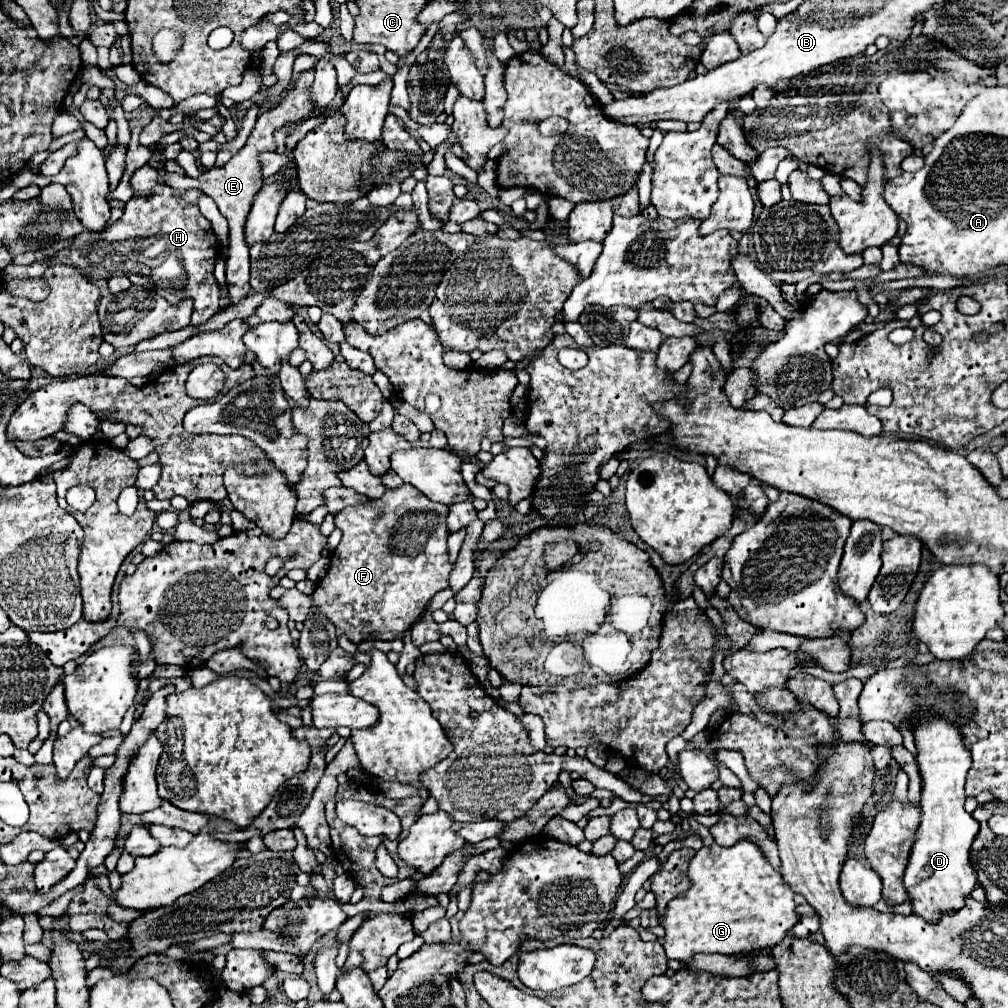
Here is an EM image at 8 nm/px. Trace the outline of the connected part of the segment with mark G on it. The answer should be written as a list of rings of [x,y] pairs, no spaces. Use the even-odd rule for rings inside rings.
[[[740,840],[734,846],[702,846],[688,868],[690,888],[666,906],[664,950],[668,958],[688,962],[698,952],[738,954],[776,946],[798,922],[794,890],[770,866],[760,846]]]

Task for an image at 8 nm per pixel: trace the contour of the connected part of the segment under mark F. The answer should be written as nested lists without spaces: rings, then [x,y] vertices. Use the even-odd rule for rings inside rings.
[[[410,484],[386,488],[384,496],[378,500],[368,500],[344,508],[334,518],[336,528],[342,530],[342,540],[330,558],[326,576],[320,580],[320,584],[310,596],[298,592],[296,588],[286,590],[276,600],[278,606],[286,608],[290,620],[304,622],[314,604],[320,608],[322,614],[330,618],[330,622],[334,622],[338,634],[346,634],[352,642],[368,640],[366,636],[370,632],[380,634],[382,640],[394,640],[402,636],[422,616],[434,594],[448,588],[448,576],[454,566],[448,560],[446,538],[450,532],[446,526],[446,514],[446,504],[426,498]]]

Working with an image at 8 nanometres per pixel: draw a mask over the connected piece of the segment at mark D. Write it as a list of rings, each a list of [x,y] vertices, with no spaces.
[[[926,710],[912,720],[910,726],[922,774],[922,816],[910,850],[904,886],[914,906],[914,914],[922,916],[926,922],[936,922],[942,912],[962,908],[964,896],[968,896],[978,884],[976,872],[970,866],[970,846],[978,834],[978,822],[964,810],[964,780],[972,758],[970,750],[966,750],[962,732],[944,714]]]

